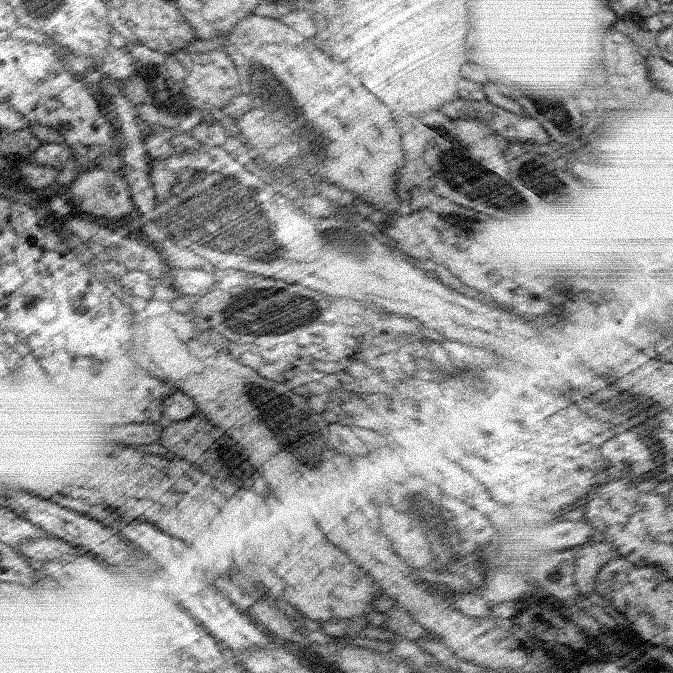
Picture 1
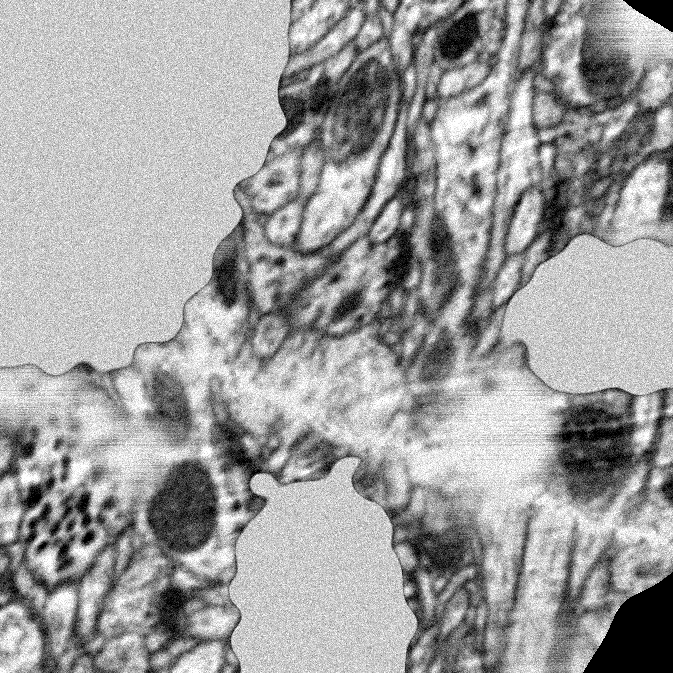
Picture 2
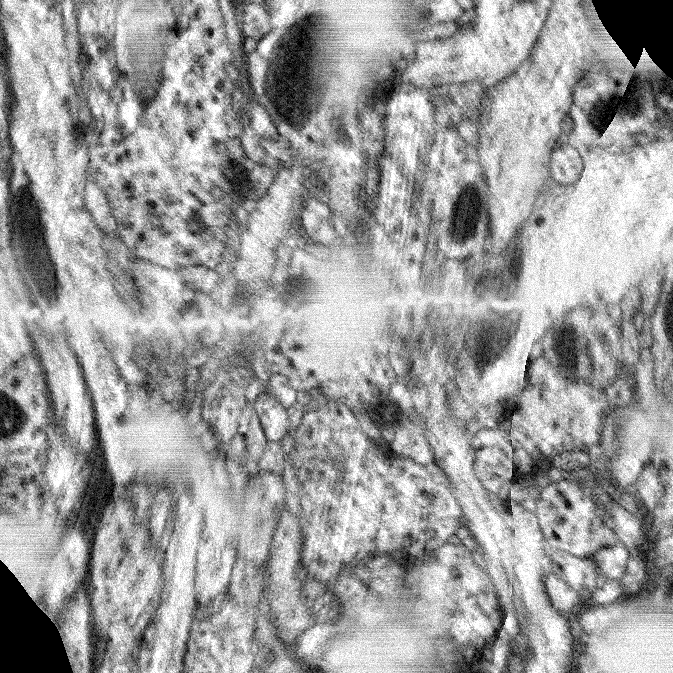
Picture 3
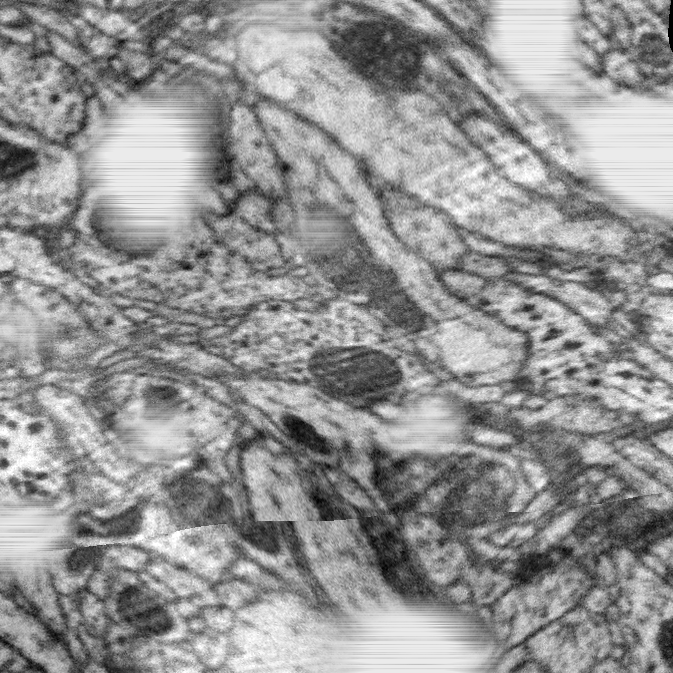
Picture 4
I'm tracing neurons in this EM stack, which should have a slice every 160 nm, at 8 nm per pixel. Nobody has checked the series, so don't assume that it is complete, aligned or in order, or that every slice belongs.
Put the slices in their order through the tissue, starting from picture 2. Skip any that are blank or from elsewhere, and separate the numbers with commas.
2, 4, 1, 3

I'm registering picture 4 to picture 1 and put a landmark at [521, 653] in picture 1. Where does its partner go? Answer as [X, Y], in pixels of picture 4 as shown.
[127, 18]

